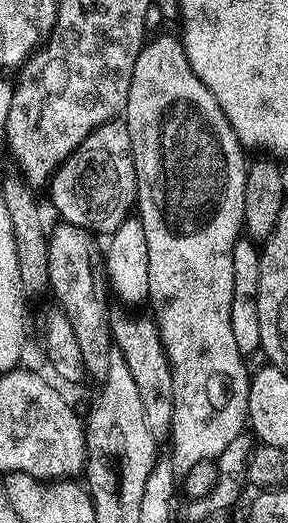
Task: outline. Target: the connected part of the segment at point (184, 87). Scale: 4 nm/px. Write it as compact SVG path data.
M160 35L157 39L149 38L144 48L138 53L138 61L134 61L134 77L130 77L130 93L126 97L126 105L122 112L124 124L130 133L130 145L132 146L132 160L136 170L136 206L138 218L142 229L146 229L146 257L150 269L150 285L148 286L147 302L152 303L150 314L155 319L160 329L160 336L164 342L164 351L168 354L168 364L172 367L174 377L174 421L172 422L172 452L170 458L177 476L183 477L186 473L198 465L198 461L207 459L216 460L234 441L234 437L245 434L248 421L248 381L250 370L246 364L245 356L240 354L238 344L234 341L234 332L230 330L230 301L234 297L234 245L241 238L244 228L244 194L246 193L246 173L248 163L244 154L240 138L234 133L226 113L222 113L222 105L202 85L198 73L190 65L186 57L186 49L179 38L172 35Z

